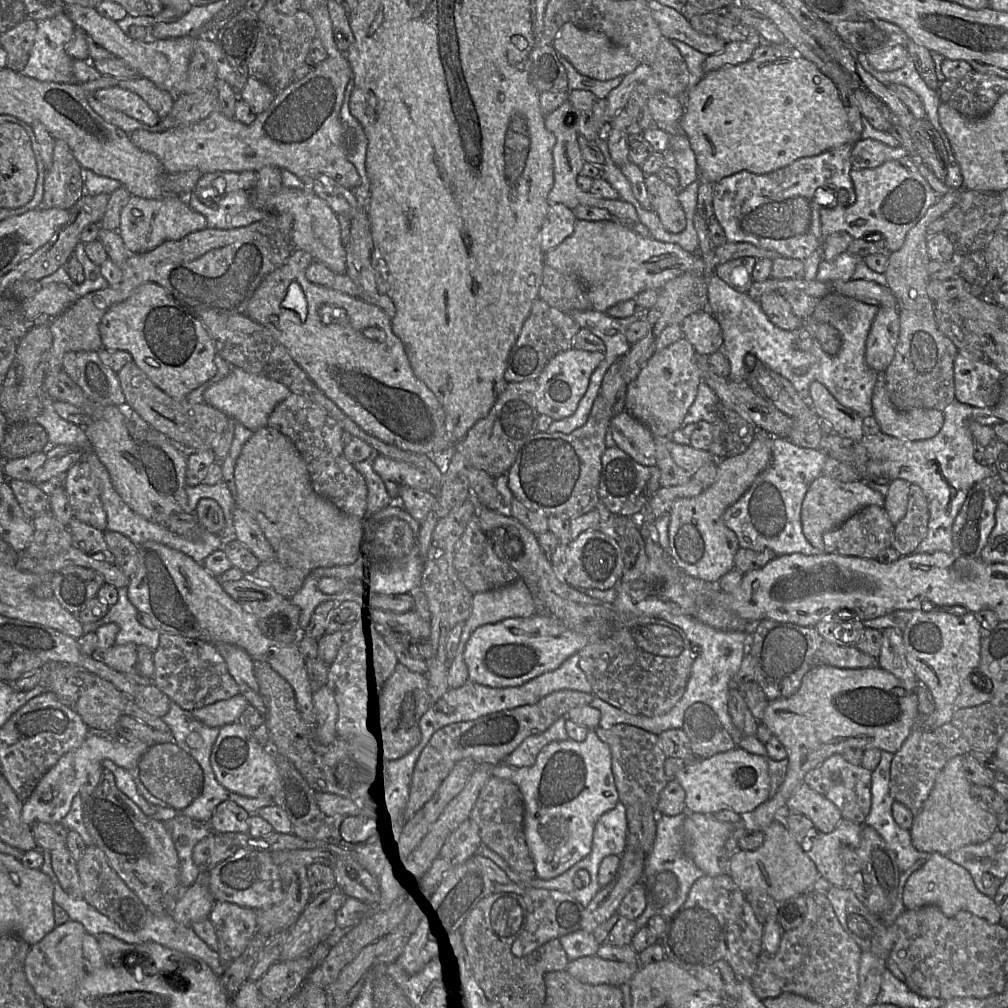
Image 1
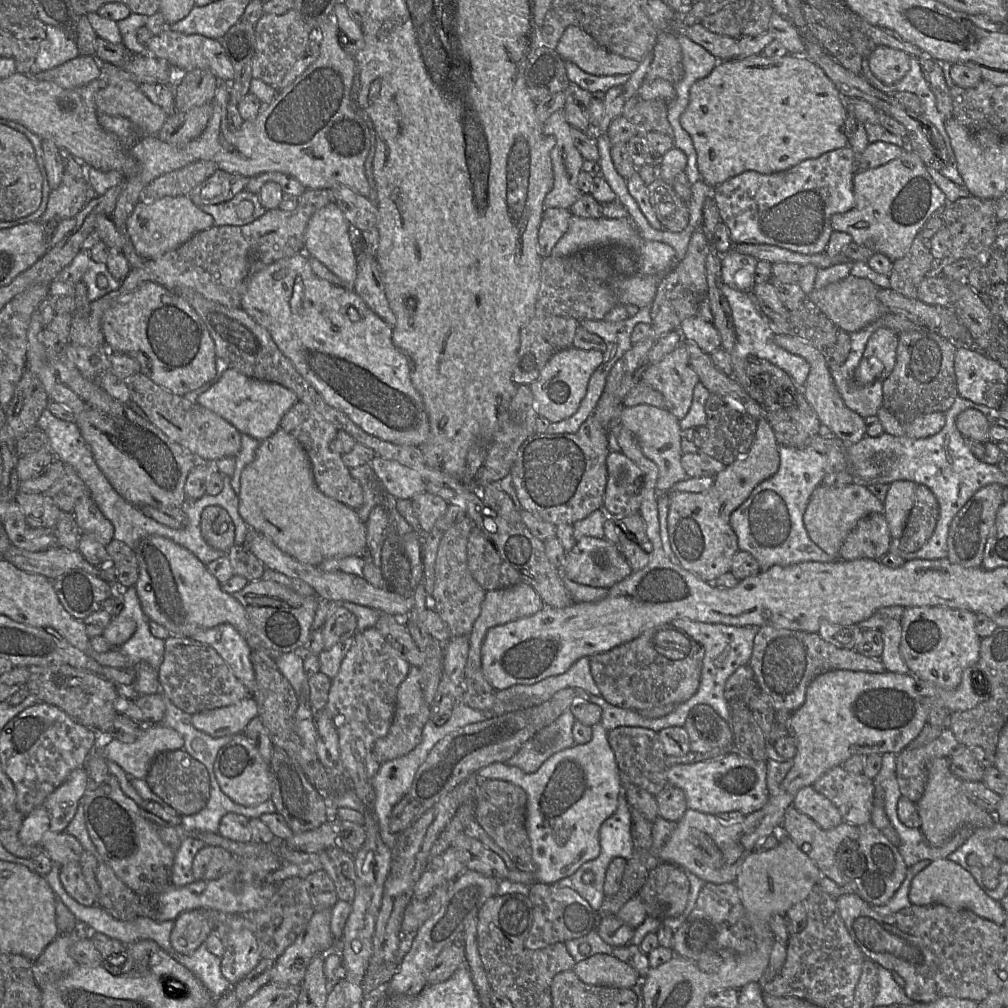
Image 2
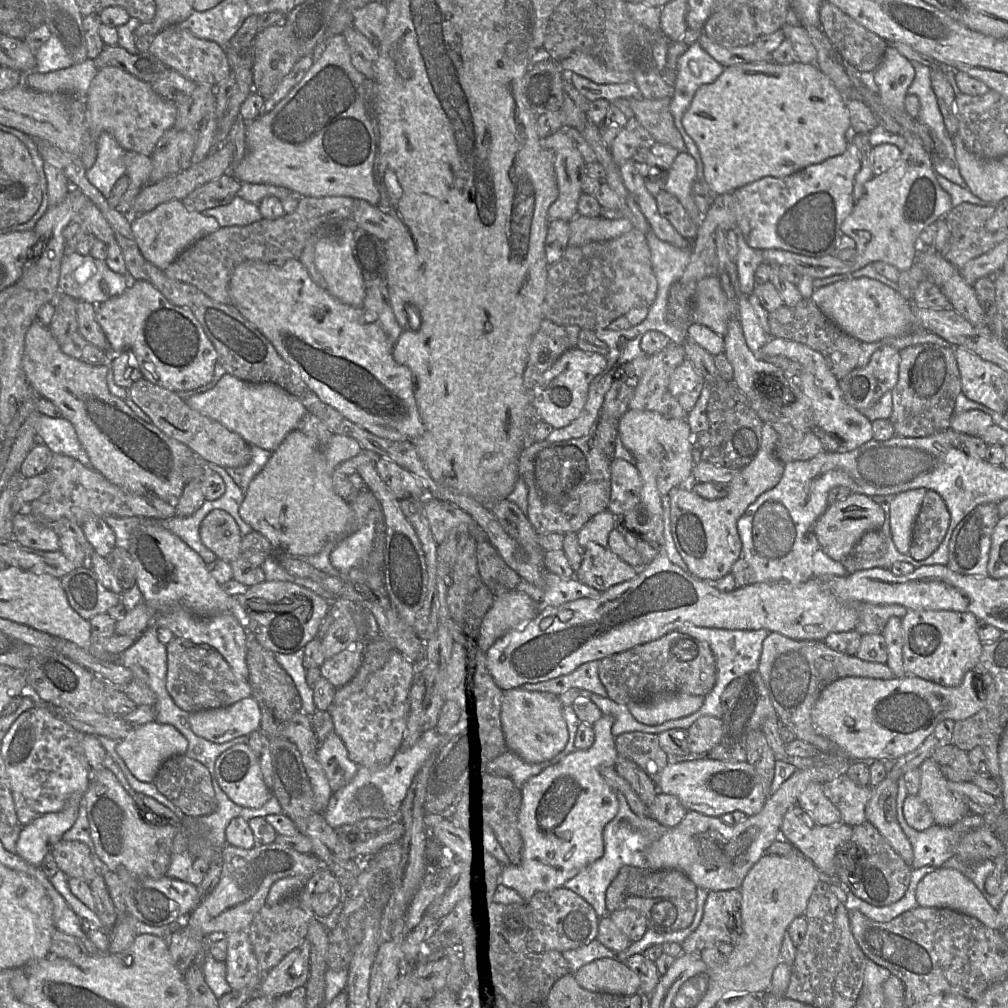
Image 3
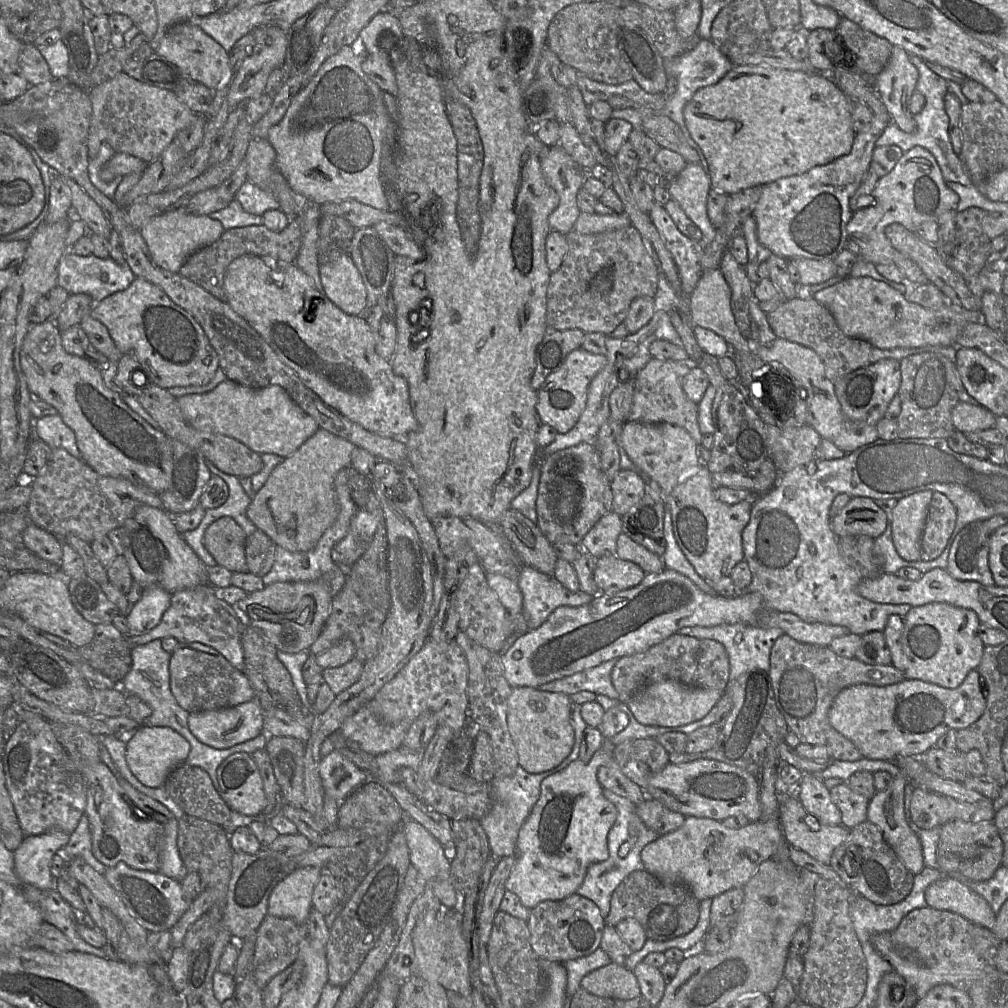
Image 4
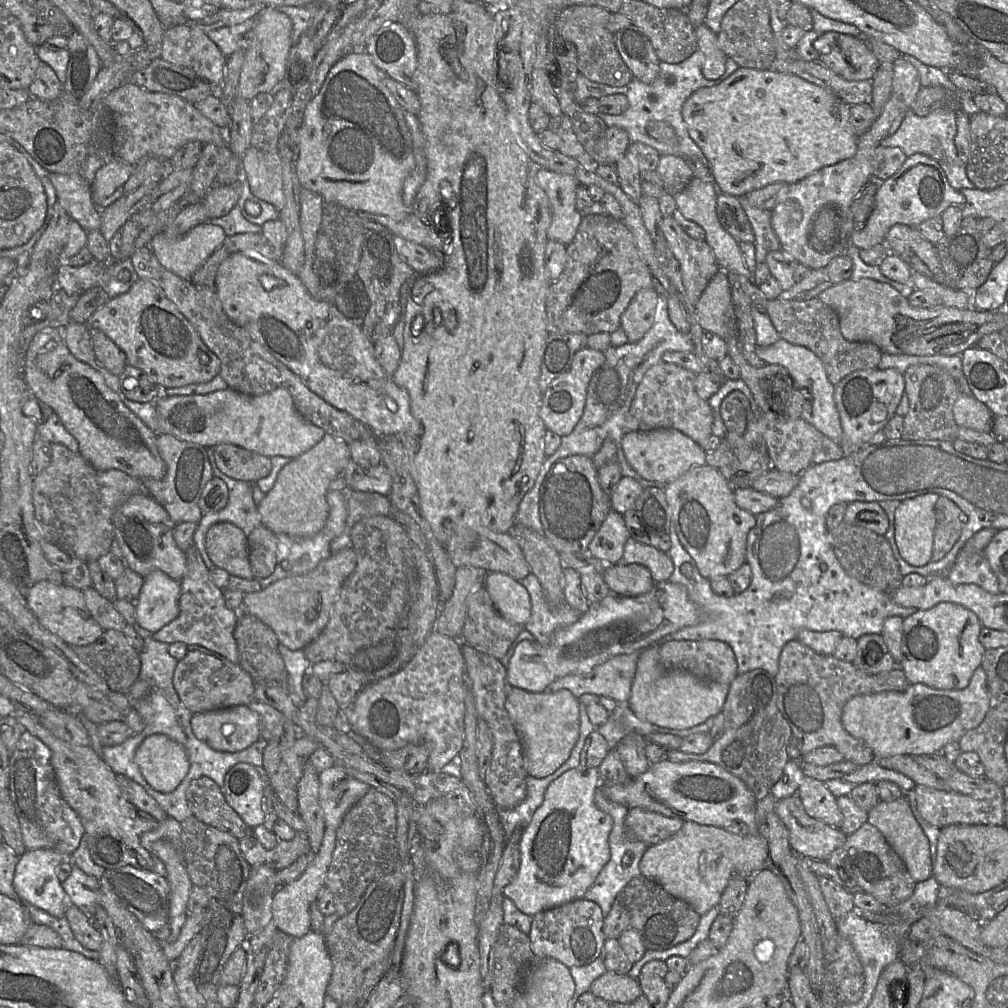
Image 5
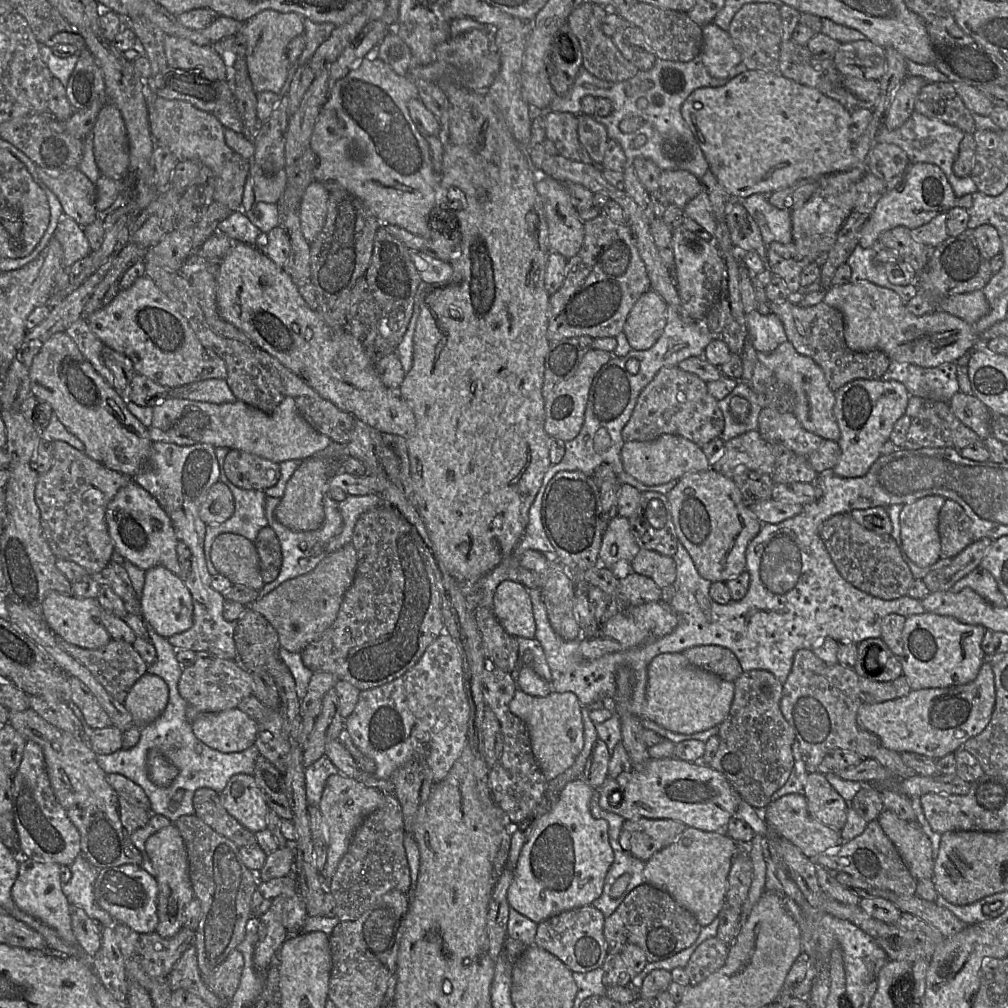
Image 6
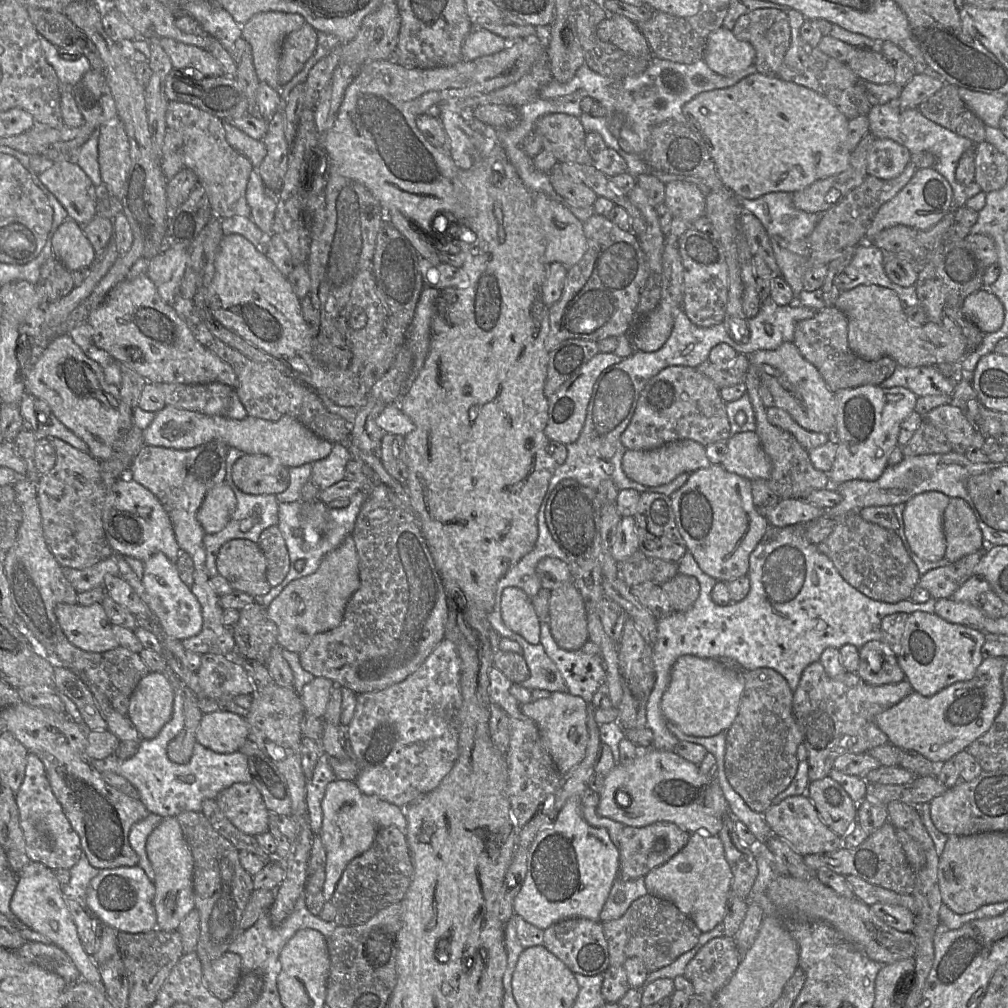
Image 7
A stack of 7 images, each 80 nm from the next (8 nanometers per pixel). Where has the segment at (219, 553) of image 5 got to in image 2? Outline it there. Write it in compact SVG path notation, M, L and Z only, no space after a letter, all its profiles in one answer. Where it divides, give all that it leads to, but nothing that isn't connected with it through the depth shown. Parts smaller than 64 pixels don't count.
M207 506L201 514L204 541L225 555L235 545L235 527L228 512L220 506Z

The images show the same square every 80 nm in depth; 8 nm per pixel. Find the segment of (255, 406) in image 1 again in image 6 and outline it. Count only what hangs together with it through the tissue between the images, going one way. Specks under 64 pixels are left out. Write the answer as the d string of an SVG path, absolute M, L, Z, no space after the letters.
M289 396L271 413L265 413L238 399L232 403L215 404L166 397L154 406L153 421L148 430L153 442L180 446L211 444L215 448L242 450L277 463L307 459L332 442L302 417L295 400Z

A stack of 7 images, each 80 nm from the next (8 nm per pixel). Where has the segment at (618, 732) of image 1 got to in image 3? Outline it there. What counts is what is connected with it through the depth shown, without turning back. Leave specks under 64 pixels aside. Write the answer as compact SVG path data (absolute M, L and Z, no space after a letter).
M627 732L615 737L615 744L618 754L636 763L654 783L669 764L656 734Z

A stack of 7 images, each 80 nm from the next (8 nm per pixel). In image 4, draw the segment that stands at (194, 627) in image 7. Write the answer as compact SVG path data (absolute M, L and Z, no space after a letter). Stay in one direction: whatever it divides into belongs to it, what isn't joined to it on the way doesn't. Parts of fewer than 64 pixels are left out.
M159 585L145 587L140 600L126 614L129 635L143 635L156 627L169 608L171 597L172 594Z

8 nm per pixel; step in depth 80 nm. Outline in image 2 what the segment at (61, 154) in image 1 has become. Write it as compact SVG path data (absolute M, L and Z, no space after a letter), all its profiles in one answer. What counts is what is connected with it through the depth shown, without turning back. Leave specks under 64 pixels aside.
M64 154L62 181L56 189L50 191L46 209L39 219L47 242L52 238L56 226L61 220L75 218L87 200L92 196L96 196L96 194L92 194L89 186L86 168L87 165L84 165L75 157Z

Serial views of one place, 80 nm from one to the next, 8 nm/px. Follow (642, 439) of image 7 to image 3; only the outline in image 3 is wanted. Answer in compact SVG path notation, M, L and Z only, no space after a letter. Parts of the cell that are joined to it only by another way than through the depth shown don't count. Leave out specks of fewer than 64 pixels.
M673 342L662 351L650 355L629 408L655 411L667 418L686 419L688 412L668 388L671 374L685 359L683 344Z

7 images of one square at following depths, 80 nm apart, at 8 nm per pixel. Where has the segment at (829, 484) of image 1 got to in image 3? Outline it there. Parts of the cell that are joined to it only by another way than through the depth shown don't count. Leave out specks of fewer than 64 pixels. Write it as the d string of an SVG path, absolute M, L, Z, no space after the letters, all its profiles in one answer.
M851 493L845 500L829 504L817 519L813 532L822 550L833 560L843 561L868 531L880 530L885 520L883 508L864 494Z

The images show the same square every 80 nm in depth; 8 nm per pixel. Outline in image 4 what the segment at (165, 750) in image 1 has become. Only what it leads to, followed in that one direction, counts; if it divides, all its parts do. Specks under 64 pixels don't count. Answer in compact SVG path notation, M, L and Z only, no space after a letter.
M182 763L171 771L163 786L186 815L226 827L231 809L200 767Z

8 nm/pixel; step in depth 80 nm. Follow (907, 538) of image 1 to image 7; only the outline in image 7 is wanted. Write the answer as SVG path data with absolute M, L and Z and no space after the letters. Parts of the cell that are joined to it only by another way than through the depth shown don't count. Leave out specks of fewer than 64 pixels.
M950 498L943 514L943 531L947 544L944 557L950 562L985 548L976 516L962 498Z

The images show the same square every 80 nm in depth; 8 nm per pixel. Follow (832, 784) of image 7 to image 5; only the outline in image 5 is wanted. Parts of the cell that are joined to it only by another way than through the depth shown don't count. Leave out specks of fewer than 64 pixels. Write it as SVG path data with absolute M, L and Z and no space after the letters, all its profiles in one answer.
M805 776L797 795L809 816L830 826L841 828L843 814L837 805L837 797L827 788L824 782Z

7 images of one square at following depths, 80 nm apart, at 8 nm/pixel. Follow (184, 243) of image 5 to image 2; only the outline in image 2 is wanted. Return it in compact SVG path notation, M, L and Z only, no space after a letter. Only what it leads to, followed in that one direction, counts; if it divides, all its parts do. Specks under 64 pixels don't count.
M182 195L154 201L140 200L126 220L124 233L131 240L137 253L147 260L179 247L194 234L213 226L213 217L196 206L188 195Z

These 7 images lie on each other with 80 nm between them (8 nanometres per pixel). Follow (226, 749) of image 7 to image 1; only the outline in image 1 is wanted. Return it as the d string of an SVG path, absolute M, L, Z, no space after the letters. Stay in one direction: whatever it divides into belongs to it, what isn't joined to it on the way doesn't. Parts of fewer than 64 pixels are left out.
M238 694L228 700L218 701L214 704L193 710L192 716L204 725L220 728L239 720L244 710L250 706L244 696Z

